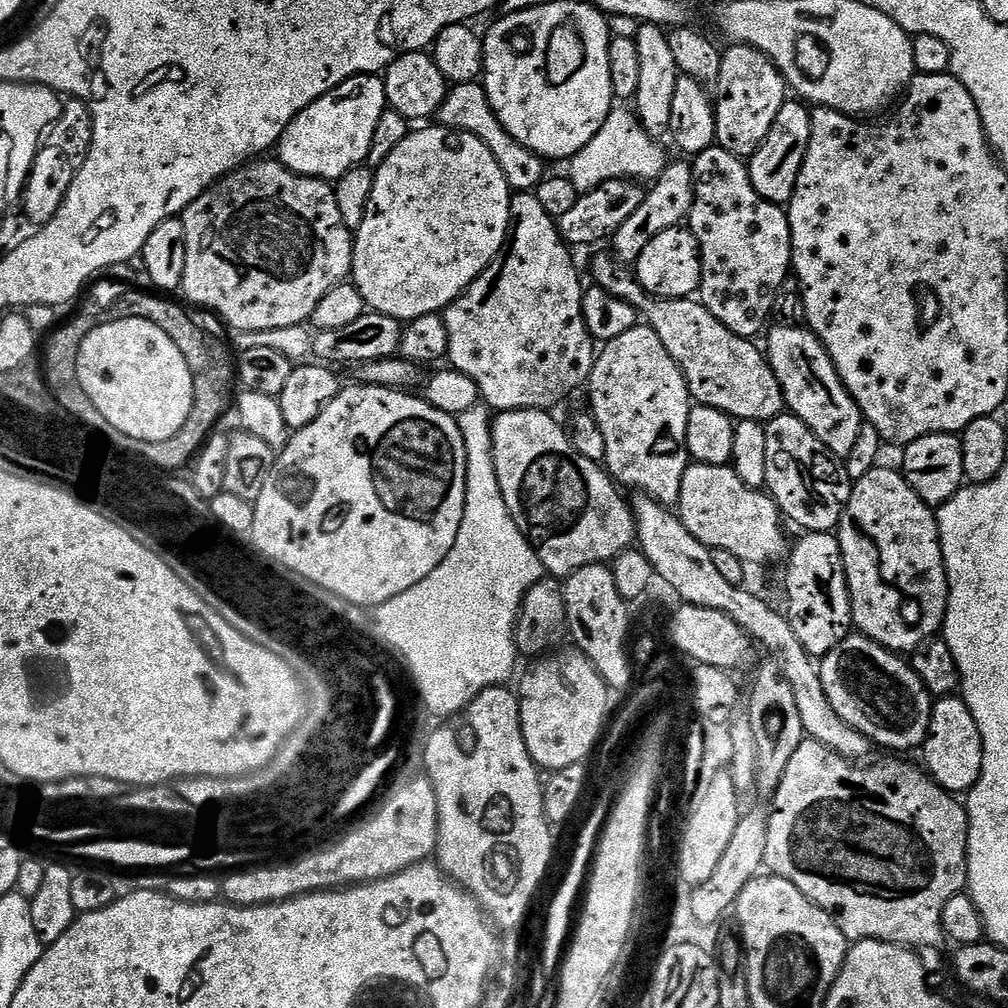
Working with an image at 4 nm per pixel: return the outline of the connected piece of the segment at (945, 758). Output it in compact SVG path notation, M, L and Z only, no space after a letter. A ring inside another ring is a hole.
M953 694L937 699L932 706L932 717L928 736L922 745L923 767L929 776L949 794L966 794L982 774L982 734L974 714L970 714L968 704L959 695Z

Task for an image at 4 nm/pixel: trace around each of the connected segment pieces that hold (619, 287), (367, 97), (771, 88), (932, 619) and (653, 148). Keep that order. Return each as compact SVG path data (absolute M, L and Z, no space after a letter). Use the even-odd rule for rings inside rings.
M607 251L600 252L592 260L592 281L595 287L614 294L634 306L641 317L662 338L662 346L670 350L670 358L678 362L688 383L688 393L697 405L705 404L714 410L722 410L733 421L758 420L767 422L786 412L784 391L768 365L768 357L755 348L752 340L731 332L699 299L661 300L646 292L638 282L635 271Z
M379 75L350 77L322 98L310 102L306 110L299 112L288 123L280 136L279 163L299 176L312 176L315 180L329 182L339 180L349 170L367 161L378 118L382 118L387 107L384 81Z
M732 44L729 49L722 55L722 74L718 74L718 82L714 85L716 144L730 154L751 158L766 134L770 134L778 110L782 110L786 85L783 74L765 52L759 52L749 44Z
M877 466L872 468L870 474L866 474L866 478L853 483L848 505L844 507L844 513L838 525L838 535L840 537L840 545L842 546L842 562L846 570L848 589L852 599L852 623L855 631L862 636L868 636L874 642L882 645L882 647L888 648L891 652L911 654L917 648L921 648L923 644L933 639L944 627L944 615L948 609L948 571L944 565L944 555L940 545L940 531L938 530L938 522L936 521L933 505L928 504L922 498L918 498L918 494L910 486L908 479L904 477L903 471L896 469L895 472L892 468L884 467Z
M613 107L606 122L602 122L602 130L598 130L598 134L594 134L594 138L590 138L590 142L586 142L567 165L566 175L581 194L602 186L608 180L651 182L664 173L666 159L660 149L661 141L640 125L635 111L628 109L627 112L624 108L627 107Z

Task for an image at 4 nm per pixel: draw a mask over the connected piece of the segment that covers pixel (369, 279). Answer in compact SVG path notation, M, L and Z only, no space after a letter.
M420 126L417 130L409 131L408 137L394 150L390 150L390 158L382 162L375 169L374 190L370 192L370 202L366 208L366 218L362 220L362 226L354 229L354 239L352 241L352 274L351 283L356 285L356 289L362 294L365 305L373 312L381 312L387 316L392 316L395 320L407 322L422 318L422 314L443 313L448 305L455 302L460 295L465 292L472 283L490 266L504 240L508 236L508 223L510 222L510 202L513 198L513 191L509 188L494 154L474 134L465 132L455 132L452 128L442 128L439 126Z

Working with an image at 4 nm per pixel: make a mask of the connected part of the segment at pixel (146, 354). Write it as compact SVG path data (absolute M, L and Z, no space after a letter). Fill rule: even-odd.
M122 318L90 330L78 354L76 373L81 390L106 418L109 429L142 442L174 438L186 426L196 401L182 350L154 322L142 318Z

